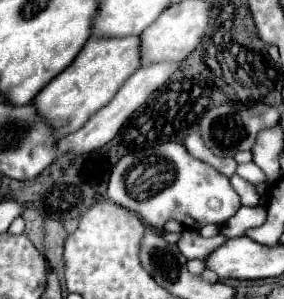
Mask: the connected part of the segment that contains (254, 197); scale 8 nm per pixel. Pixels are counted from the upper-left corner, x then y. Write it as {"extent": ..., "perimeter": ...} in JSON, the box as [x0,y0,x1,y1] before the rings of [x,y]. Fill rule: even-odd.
{"extent":[230,174,260,206],"perimeter":[[[234,174],[234,176],[230,178],[230,184],[232,184],[232,188],[238,192],[238,196],[242,198],[242,204],[244,204],[244,206],[256,206],[256,204],[258,204],[260,196],[258,196],[254,184],[246,182],[246,180],[240,178],[238,174]]]}

